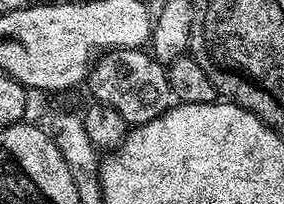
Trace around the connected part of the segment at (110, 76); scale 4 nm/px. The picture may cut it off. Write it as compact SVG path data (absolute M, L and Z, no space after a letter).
M122 49L98 58L87 76L87 87L93 90L96 102L111 105L126 125L143 124L171 106L169 72L145 49Z

